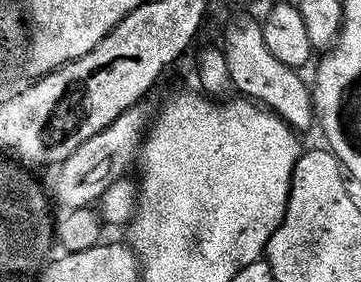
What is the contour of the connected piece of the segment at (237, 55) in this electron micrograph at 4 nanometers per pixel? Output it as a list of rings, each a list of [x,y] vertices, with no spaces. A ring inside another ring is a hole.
[[[233,17],[225,25],[225,45],[223,52],[227,59],[227,71],[232,88],[240,96],[256,101],[267,109],[279,114],[295,131],[302,131],[315,121],[313,111],[313,94],[310,86],[300,76],[298,70],[289,65],[279,63],[271,51],[267,51],[267,43],[263,43],[261,21],[253,17]]]

